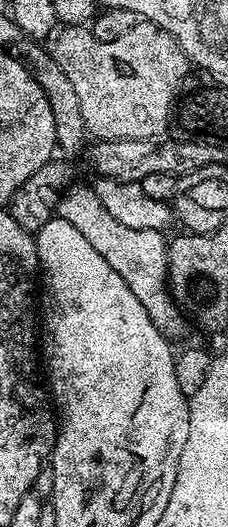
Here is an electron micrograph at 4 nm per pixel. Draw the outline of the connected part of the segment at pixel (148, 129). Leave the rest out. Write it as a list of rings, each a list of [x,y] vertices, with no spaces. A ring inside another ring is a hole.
[[[140,19],[134,27],[130,27],[130,31],[126,31],[126,35],[118,35],[118,39],[100,41],[92,34],[91,28],[69,25],[55,34],[55,41],[56,46],[51,46],[50,52],[56,58],[58,67],[66,71],[66,79],[70,79],[74,91],[78,94],[85,130],[91,136],[93,133],[93,138],[101,141],[114,139],[150,141],[169,132],[172,107],[176,104],[177,93],[189,76],[187,73],[188,69],[190,70],[190,62],[179,43],[165,29]]]

